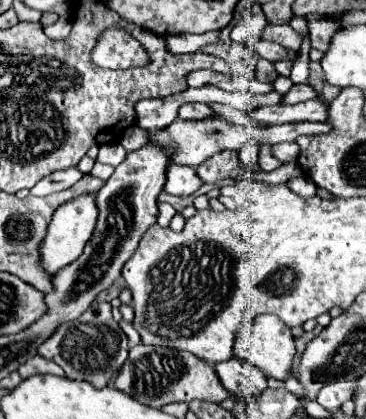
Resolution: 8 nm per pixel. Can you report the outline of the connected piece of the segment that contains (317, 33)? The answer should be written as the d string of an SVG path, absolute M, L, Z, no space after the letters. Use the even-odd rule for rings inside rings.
M308 17L308 23L310 23L310 47L324 53L334 33L338 31L338 23L332 19L320 19L320 17Z

